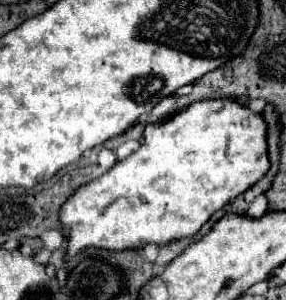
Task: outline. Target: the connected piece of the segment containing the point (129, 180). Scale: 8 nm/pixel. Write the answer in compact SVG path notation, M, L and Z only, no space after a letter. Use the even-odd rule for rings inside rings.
M235 100L195 102L161 124L147 124L137 152L117 160L109 172L77 188L61 206L59 222L63 228L67 228L65 260L71 260L83 248L121 252L143 244L163 246L171 240L197 234L213 212L223 208L229 200L237 198L265 176L269 170L265 136L267 130L263 116L247 110Z

